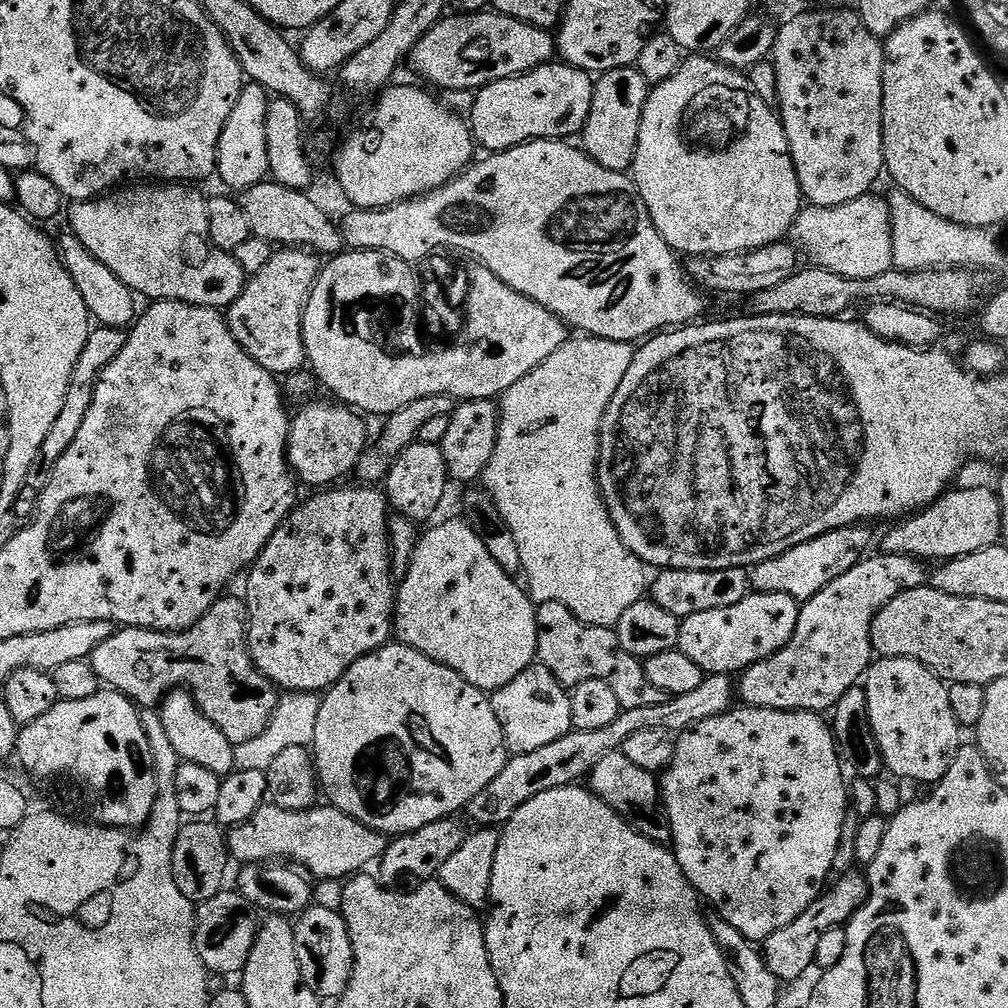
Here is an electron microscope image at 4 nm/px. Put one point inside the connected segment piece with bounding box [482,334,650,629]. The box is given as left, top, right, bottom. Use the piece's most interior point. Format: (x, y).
(543, 477)

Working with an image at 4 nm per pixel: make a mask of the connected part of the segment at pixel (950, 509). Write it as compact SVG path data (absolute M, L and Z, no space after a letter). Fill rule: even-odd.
M960 488L949 490L936 501L929 504L927 508L912 513L903 522L896 522L884 536L883 551L887 554L898 554L899 556L914 556L917 560L925 562L943 562L953 560L962 554L974 554L974 550L982 550L986 546L997 543L1000 540L1002 530L1002 510L1000 509L1000 497L995 491L988 488Z

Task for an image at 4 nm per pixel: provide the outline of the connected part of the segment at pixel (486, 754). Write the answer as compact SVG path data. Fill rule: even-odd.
M389 642L377 652L358 658L340 681L323 693L310 751L319 787L328 795L327 803L388 838L455 817L459 808L467 809L474 794L502 774L510 759L489 693L399 642Z

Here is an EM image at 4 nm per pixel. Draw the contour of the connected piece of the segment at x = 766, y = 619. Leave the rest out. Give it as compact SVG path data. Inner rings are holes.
M753 591L734 606L722 606L722 610L702 610L702 614L683 617L680 621L676 647L682 654L686 654L686 658L691 658L697 666L702 666L702 670L707 675L743 674L747 668L782 650L782 646L790 642L794 634L794 626L798 626L799 613L800 604L794 598L790 598L790 594Z

